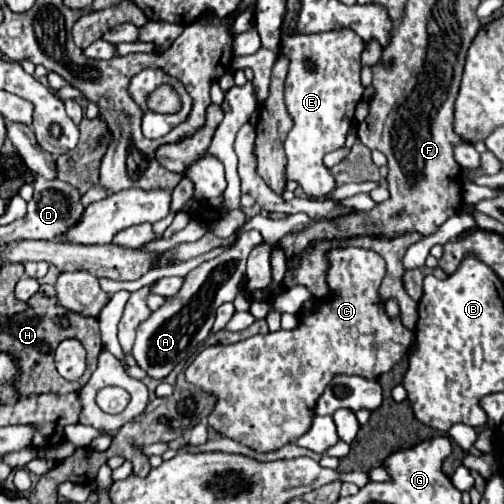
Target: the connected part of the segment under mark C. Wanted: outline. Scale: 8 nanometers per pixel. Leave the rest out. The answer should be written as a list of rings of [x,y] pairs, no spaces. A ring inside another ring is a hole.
[[[356,246],[330,248],[326,258],[330,264],[326,270],[330,296],[322,298],[320,306],[316,306],[312,314],[304,314],[294,330],[278,330],[264,336],[258,334],[230,346],[208,346],[200,350],[192,364],[186,368],[186,380],[190,384],[216,394],[218,398],[212,414],[208,416],[208,426],[218,434],[232,438],[256,452],[280,450],[284,444],[298,440],[310,430],[314,422],[316,400],[334,376],[348,374],[374,380],[388,372],[408,352],[408,346],[414,340],[414,332],[406,330],[400,318],[390,318],[384,310],[384,304],[380,302],[378,286],[386,274],[382,258],[372,250]]]

